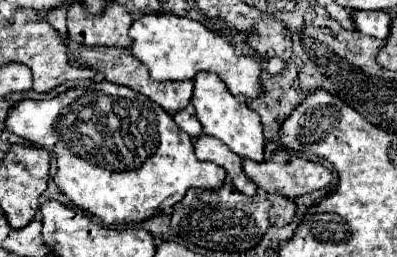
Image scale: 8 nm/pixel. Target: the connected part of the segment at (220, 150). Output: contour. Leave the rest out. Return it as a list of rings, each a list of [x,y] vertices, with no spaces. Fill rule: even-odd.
[[[201,135],[201,137],[195,141],[195,155],[197,155],[197,159],[201,159],[201,161],[213,161],[213,163],[221,165],[221,167],[227,171],[229,181],[231,181],[243,195],[253,197],[253,195],[257,193],[257,185],[251,183],[251,181],[247,179],[247,175],[243,173],[243,165],[241,165],[239,155],[235,155],[233,151],[229,151],[227,145],[223,145],[219,139]]]

